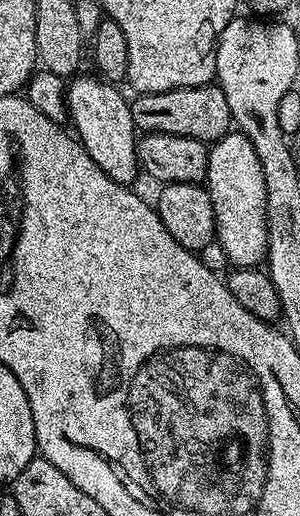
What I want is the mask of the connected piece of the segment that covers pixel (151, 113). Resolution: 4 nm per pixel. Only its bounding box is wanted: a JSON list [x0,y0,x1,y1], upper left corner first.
[130,82,233,146]

